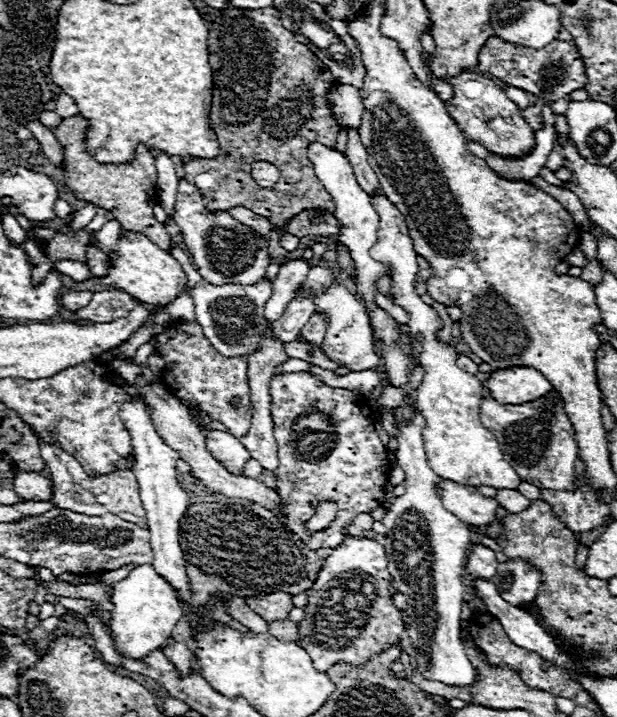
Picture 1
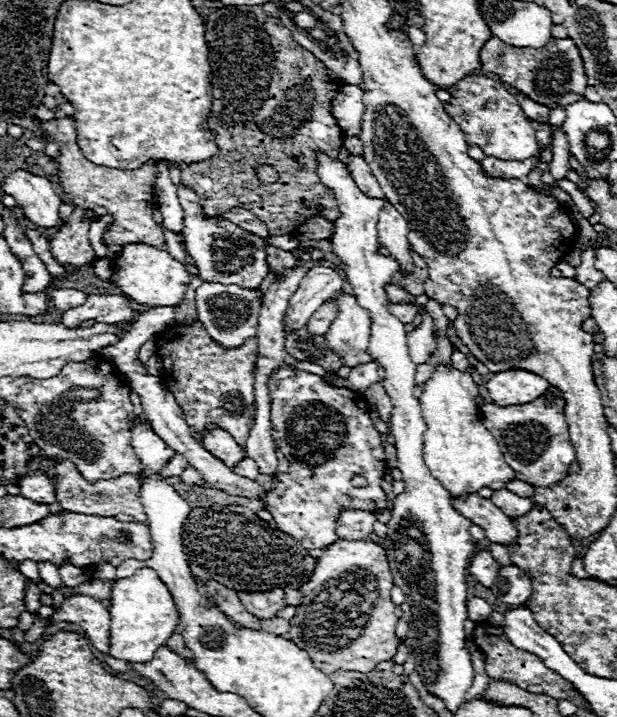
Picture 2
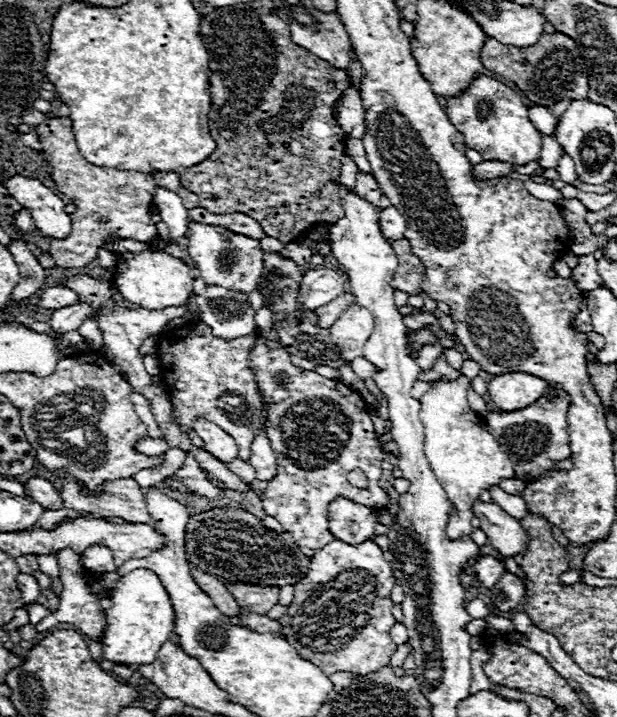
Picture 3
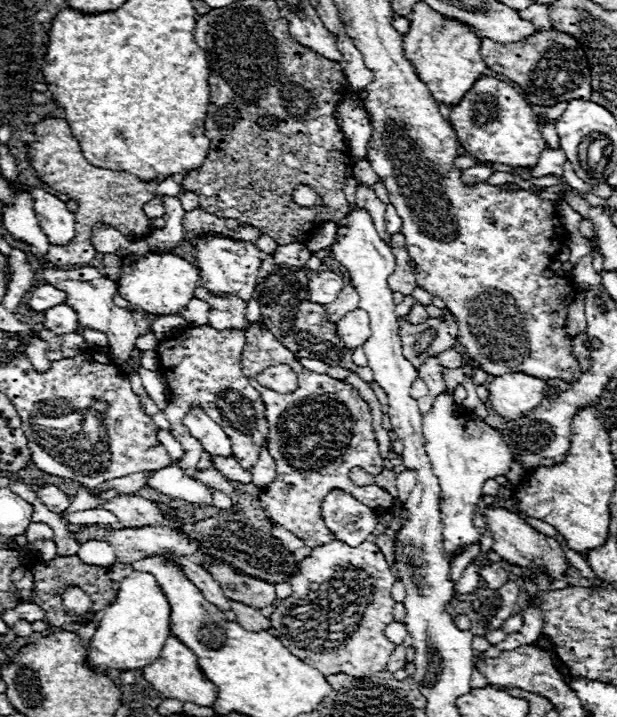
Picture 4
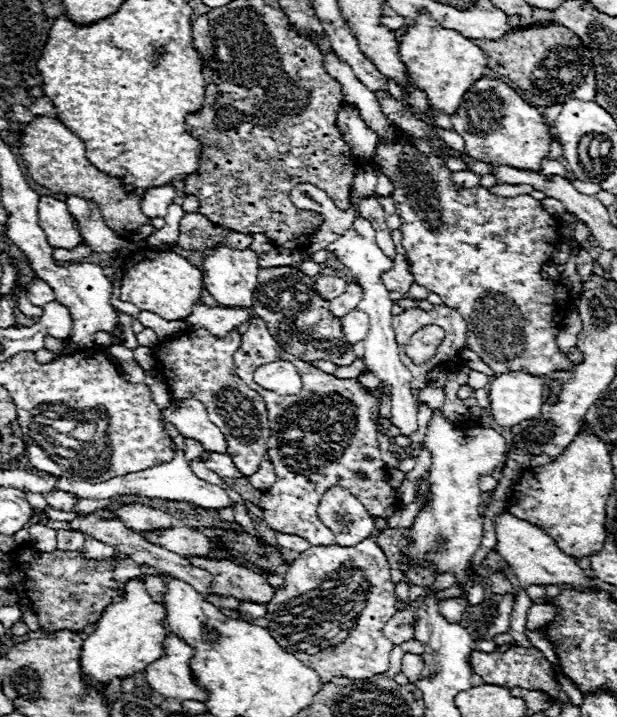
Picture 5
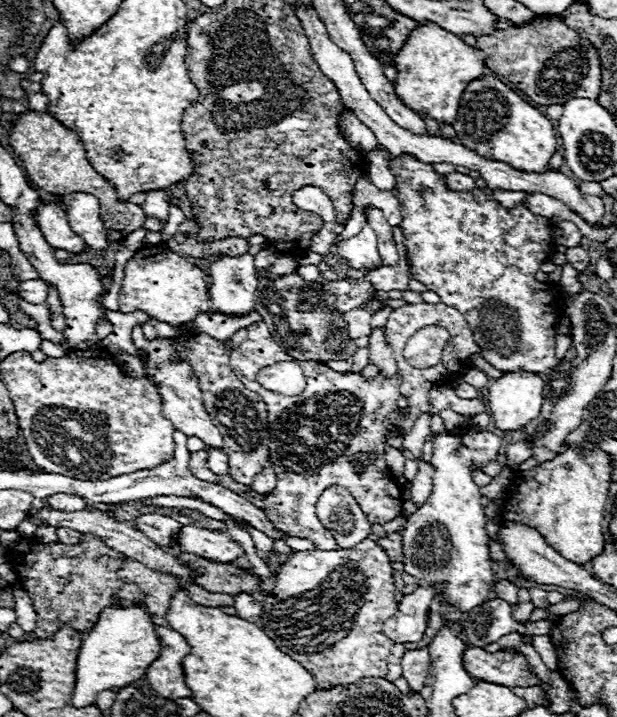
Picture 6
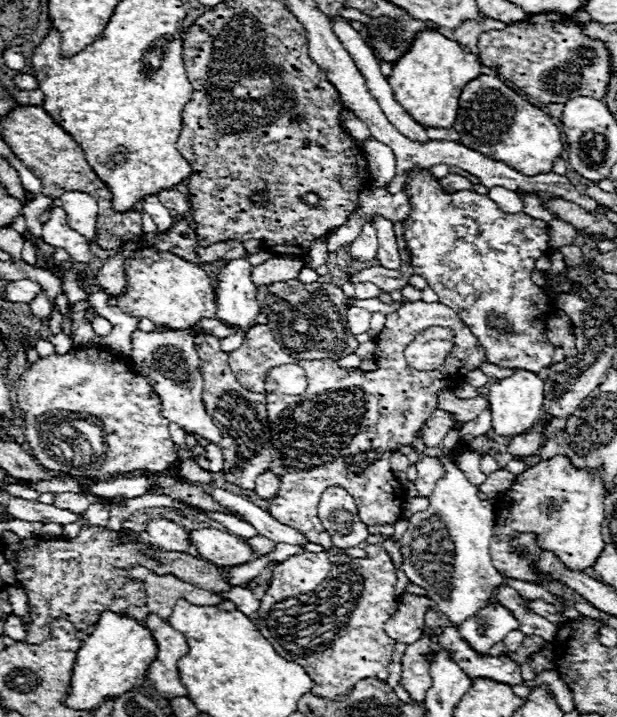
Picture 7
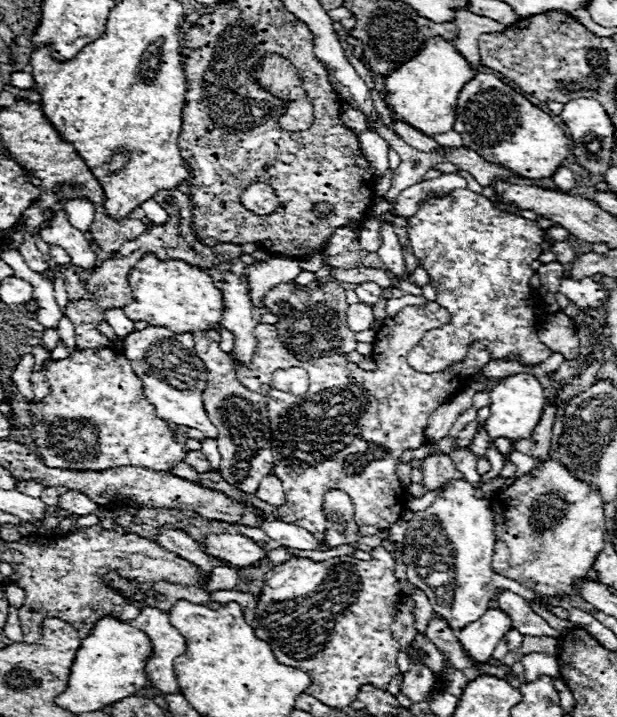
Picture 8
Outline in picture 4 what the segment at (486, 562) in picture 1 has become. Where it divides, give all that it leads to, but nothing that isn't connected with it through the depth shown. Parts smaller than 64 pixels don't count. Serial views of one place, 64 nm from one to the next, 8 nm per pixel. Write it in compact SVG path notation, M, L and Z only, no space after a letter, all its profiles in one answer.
M492 562L492 564L484 564L480 568L480 578L486 582L488 588L496 590L496 588L500 588L508 580L508 572L500 564Z

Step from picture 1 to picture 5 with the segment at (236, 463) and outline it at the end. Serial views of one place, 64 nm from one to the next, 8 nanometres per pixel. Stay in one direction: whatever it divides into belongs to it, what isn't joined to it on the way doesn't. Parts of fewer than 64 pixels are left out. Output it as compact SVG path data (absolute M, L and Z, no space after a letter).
M190 398L182 404L182 408L178 412L174 412L174 408L166 408L162 412L186 438L194 438L200 440L204 444L206 452L226 452L226 438L220 432L220 428L216 424L210 422L204 406Z

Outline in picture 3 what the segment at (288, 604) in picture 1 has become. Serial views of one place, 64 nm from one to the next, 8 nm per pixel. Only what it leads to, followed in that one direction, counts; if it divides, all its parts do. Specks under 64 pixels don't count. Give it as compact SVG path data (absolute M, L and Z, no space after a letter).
M226 584L230 594L238 600L242 608L252 608L252 612L260 612L260 616L268 614L272 606L278 604L280 588L276 586L254 586L254 584Z

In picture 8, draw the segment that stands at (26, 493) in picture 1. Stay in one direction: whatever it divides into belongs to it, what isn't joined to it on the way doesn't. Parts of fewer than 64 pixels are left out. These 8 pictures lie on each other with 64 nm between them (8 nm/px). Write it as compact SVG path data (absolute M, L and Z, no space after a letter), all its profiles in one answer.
M66 490L64 494L58 496L58 506L76 514L76 516L86 516L86 514L92 514L98 504L92 502L86 494L82 492L76 492L76 490Z

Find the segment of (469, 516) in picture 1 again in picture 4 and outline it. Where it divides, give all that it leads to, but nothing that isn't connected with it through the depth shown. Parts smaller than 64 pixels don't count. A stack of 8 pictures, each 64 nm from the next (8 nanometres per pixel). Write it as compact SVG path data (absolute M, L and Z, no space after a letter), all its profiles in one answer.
M486 506L484 518L486 518L486 528L492 532L492 538L494 538L492 550L496 554L500 554L506 562L518 564L528 576L530 576L532 568L544 568L552 578L558 578L558 576L566 574L568 562L566 562L566 556L560 550L560 546L558 546L556 540L552 540L552 538L536 532L530 524L526 524L522 518L518 518L516 514L508 512L504 508Z

